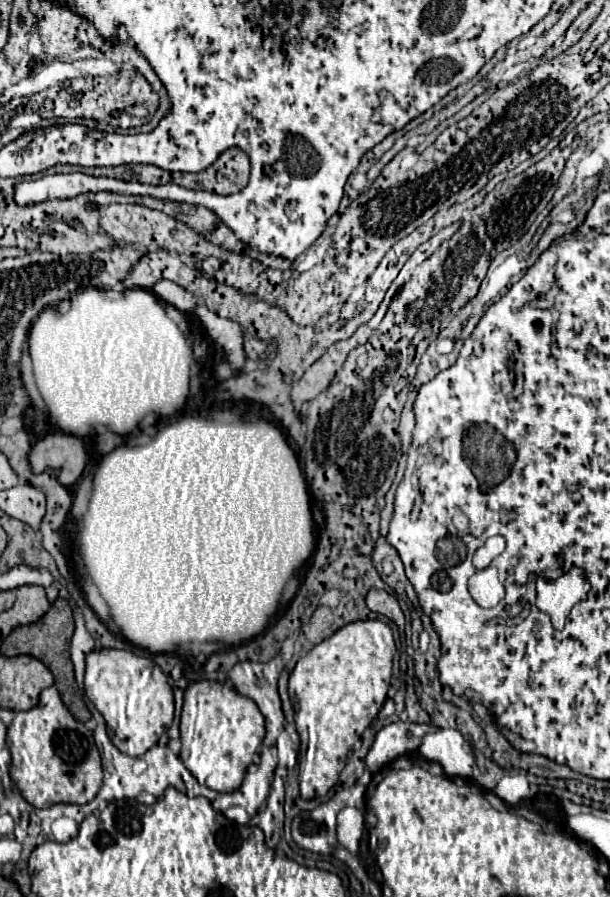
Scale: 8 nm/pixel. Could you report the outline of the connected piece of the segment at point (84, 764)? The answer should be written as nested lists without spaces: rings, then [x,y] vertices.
[[[56,687],[40,693],[40,701],[30,711],[16,713],[6,737],[12,763],[10,779],[22,797],[34,807],[50,807],[56,803],[84,805],[94,799],[102,785],[100,753],[96,749],[92,731],[76,721],[64,707]]]

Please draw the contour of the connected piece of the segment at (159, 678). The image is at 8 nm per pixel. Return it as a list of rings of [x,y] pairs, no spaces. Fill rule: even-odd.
[[[125,649],[90,651],[86,655],[84,691],[86,697],[102,713],[112,743],[126,755],[138,753],[138,743],[134,743],[136,747],[132,747],[132,739],[134,739],[132,733],[136,733],[136,737],[142,735],[144,739],[150,737],[154,745],[160,737],[158,729],[164,731],[166,727],[172,725],[174,719],[172,687],[164,671],[150,658],[140,657]]]

